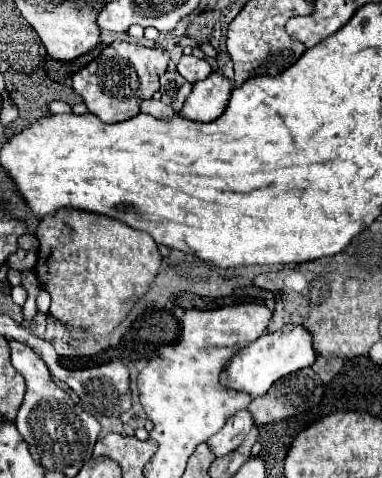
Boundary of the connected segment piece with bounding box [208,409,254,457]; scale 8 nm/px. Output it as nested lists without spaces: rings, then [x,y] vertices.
[[[242,409],[242,411],[234,413],[216,435],[212,435],[208,439],[208,447],[212,449],[212,453],[216,457],[224,457],[224,455],[232,453],[244,441],[244,437],[252,429],[252,425],[254,425],[254,419],[252,419],[250,411]]]

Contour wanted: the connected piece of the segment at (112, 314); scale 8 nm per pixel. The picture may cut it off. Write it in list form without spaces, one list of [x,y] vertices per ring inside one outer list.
[[[54,213],[54,217],[42,219],[42,225],[36,229],[36,237],[40,247],[32,273],[38,277],[42,289],[52,297],[50,315],[62,321],[70,331],[82,329],[94,335],[112,333],[132,311],[136,301],[148,293],[162,265],[158,245],[146,231],[132,229],[110,217],[98,217],[96,213]]]

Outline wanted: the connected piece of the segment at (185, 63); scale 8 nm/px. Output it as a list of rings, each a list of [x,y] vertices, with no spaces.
[[[184,55],[178,63],[178,73],[188,81],[196,83],[200,79],[206,79],[212,73],[212,67],[206,59],[198,59],[194,55]]]

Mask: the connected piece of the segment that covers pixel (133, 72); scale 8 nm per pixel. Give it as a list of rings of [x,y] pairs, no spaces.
[[[114,41],[88,63],[84,69],[72,75],[74,91],[84,99],[90,113],[104,123],[120,123],[140,113],[140,101],[150,99],[158,91],[158,79],[166,71],[170,55],[158,47],[146,47],[130,41]]]

